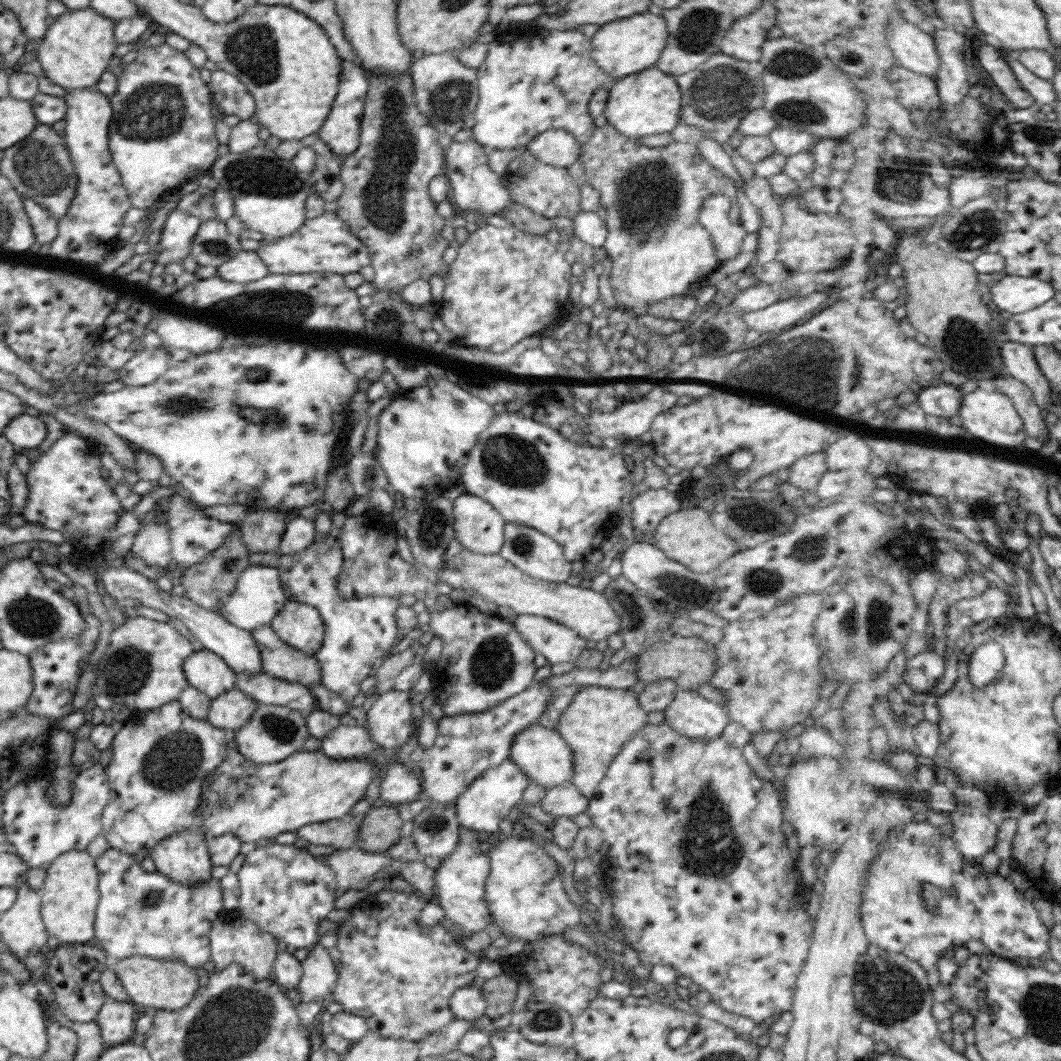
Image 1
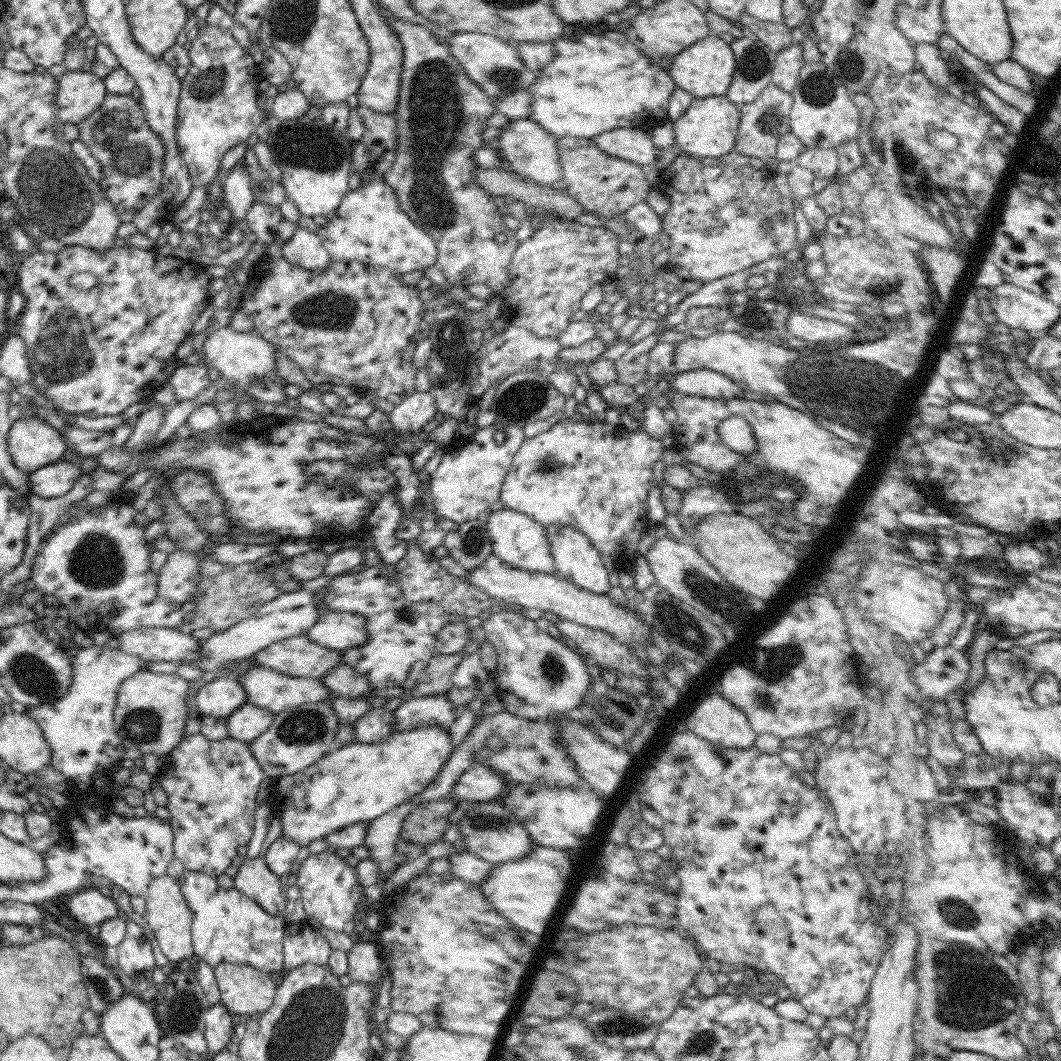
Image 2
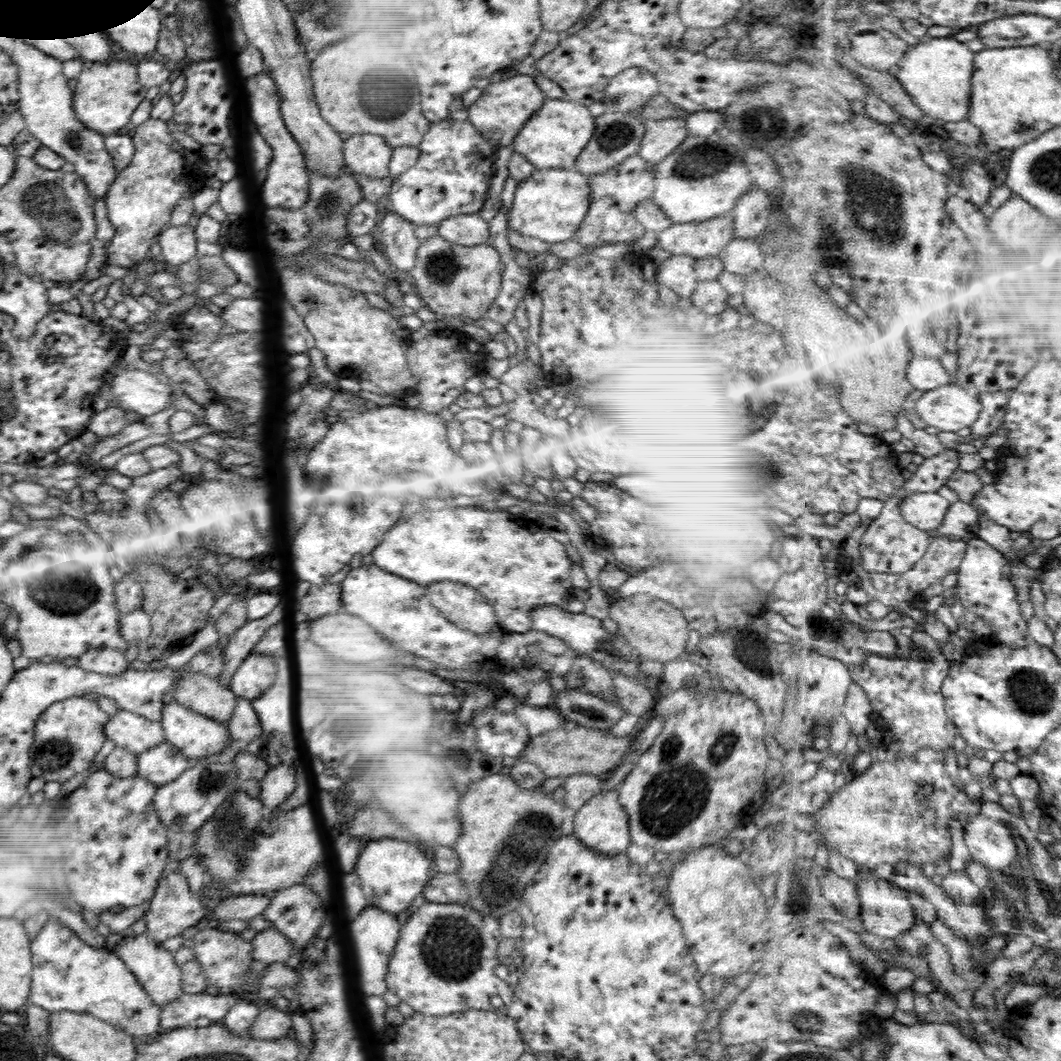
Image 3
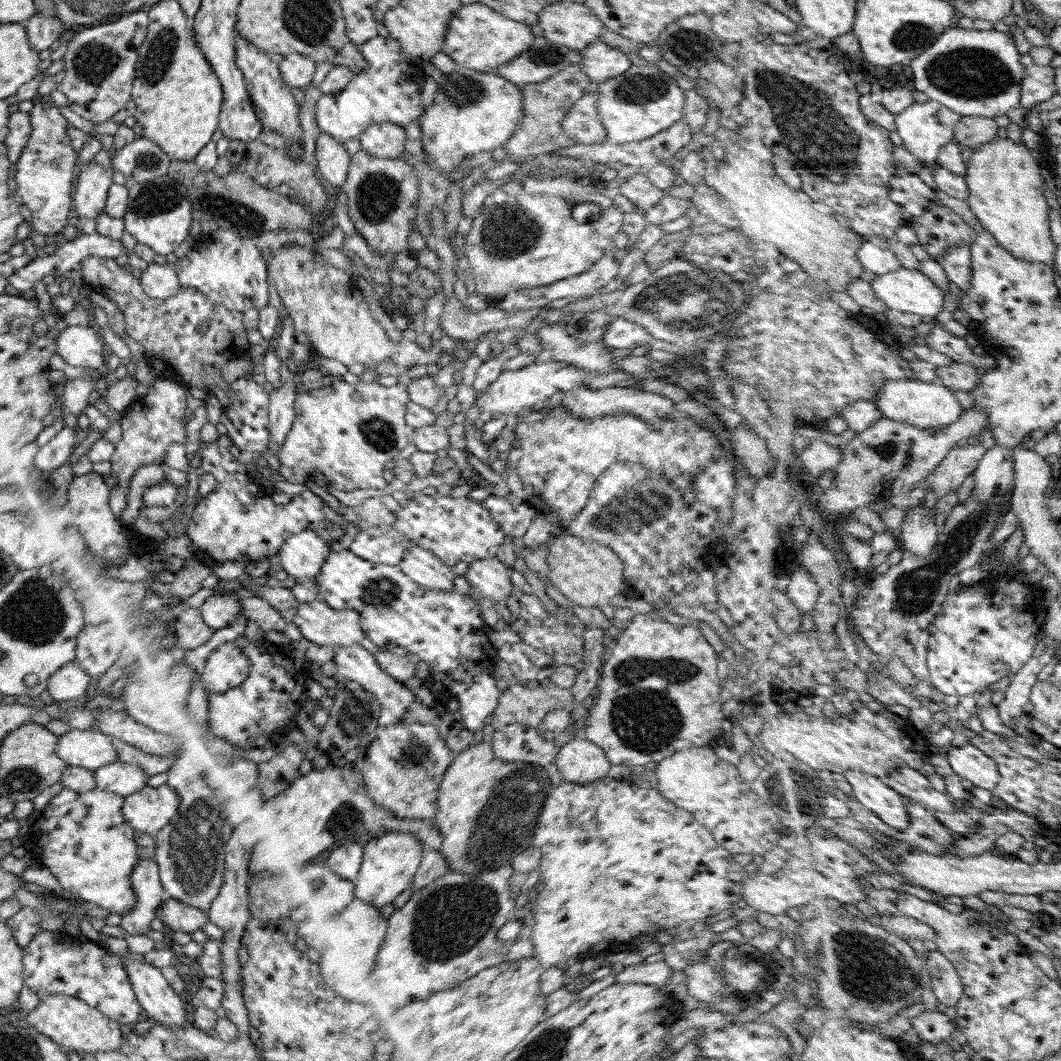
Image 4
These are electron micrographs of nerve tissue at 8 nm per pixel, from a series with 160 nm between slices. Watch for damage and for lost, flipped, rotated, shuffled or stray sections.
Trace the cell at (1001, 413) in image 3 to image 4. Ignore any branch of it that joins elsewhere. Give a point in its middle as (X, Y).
(958, 265)

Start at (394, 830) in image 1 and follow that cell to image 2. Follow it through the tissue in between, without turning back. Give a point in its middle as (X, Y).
(423, 827)

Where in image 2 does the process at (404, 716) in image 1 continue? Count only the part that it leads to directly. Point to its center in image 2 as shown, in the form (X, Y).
(435, 711)

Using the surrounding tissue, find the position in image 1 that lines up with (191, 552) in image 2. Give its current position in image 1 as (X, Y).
(158, 505)

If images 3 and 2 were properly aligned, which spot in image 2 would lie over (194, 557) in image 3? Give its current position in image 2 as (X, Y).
(253, 523)

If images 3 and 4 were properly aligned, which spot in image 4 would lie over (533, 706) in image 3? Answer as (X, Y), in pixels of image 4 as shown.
(509, 672)

